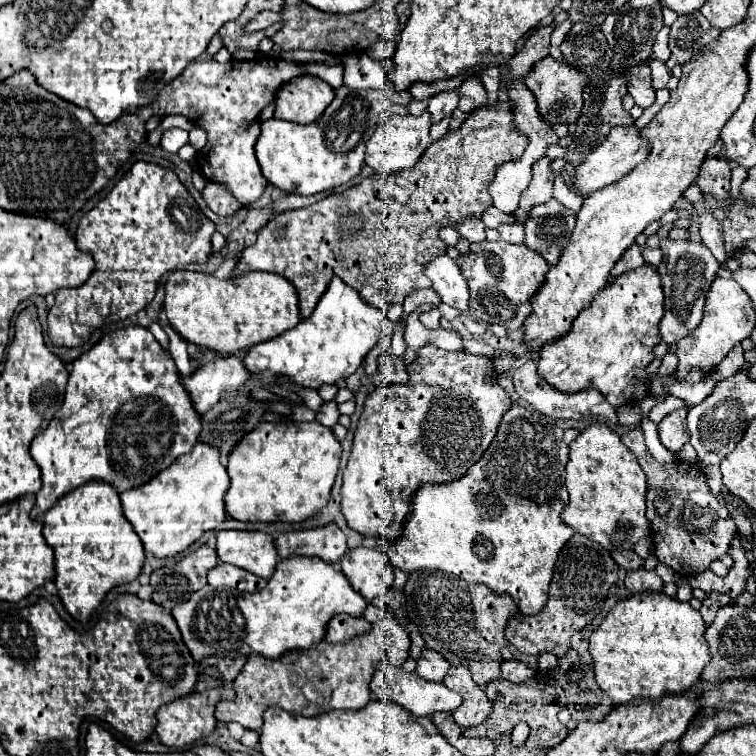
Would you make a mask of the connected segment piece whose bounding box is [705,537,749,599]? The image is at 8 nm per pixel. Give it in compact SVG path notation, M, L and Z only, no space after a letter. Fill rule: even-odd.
M739 537L733 539L731 547L729 547L729 555L735 559L735 565L729 569L727 577L715 577L711 581L705 581L705 587L711 591L721 591L725 595L729 595L731 599L737 599L743 591L745 591L745 583L749 577L749 561L743 553L743 547L739 543Z

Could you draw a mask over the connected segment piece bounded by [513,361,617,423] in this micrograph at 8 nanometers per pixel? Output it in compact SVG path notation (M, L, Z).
M527 361L519 369L515 369L515 373L513 373L513 385L515 385L515 391L519 393L521 399L525 399L535 411L539 411L539 413L543 413L547 417L553 417L553 419L575 419L575 421L579 421L583 417L601 417L601 419L607 419L611 423L617 423L615 407L609 405L599 391L585 389L585 391L573 393L573 395L561 393L561 391L553 389L549 383L545 383L537 375L537 363L535 361Z

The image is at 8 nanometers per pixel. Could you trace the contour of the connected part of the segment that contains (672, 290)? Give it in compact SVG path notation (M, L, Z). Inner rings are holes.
M665 237L661 239L659 247L663 251L663 263L657 267L657 273L661 277L665 295L665 315L659 323L659 331L661 331L661 341L671 345L693 333L693 329L701 323L705 297L717 277L719 265L713 253L709 253L709 249L705 249L703 243Z

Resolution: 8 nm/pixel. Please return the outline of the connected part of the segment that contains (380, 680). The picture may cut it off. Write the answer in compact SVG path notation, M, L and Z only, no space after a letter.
M383 665L371 679L369 683L371 691L379 701L393 701L397 705L401 705L403 709L407 709L413 715L423 715L429 717L437 711L445 711L445 713L453 713L459 705L461 705L461 695L447 689L443 683L431 683L421 679L417 673L407 673L401 667L393 667L393 665Z

